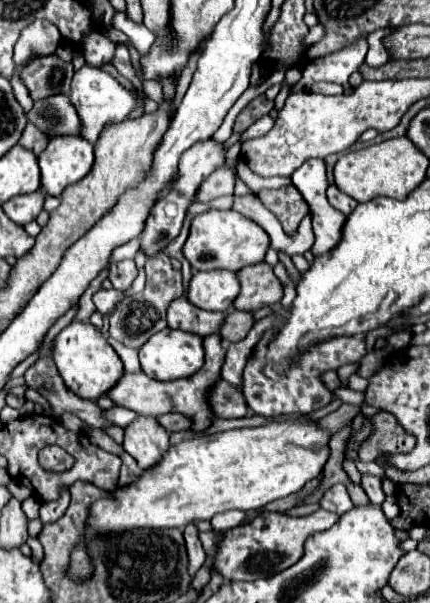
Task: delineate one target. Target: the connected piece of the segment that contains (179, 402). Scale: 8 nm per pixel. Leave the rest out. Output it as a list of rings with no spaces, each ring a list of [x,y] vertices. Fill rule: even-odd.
[[[220,335],[206,337],[204,351],[206,351],[206,363],[194,377],[186,377],[182,381],[162,381],[160,383],[156,379],[150,379],[146,373],[124,373],[122,379],[118,381],[118,385],[108,393],[108,397],[114,399],[120,407],[132,409],[132,411],[136,411],[140,415],[148,415],[148,417],[160,417],[164,413],[182,413],[188,419],[192,419],[194,433],[206,431],[214,421],[214,413],[210,413],[210,405],[206,405],[206,393],[210,393],[210,389],[214,389],[216,381],[220,379],[220,369],[224,365],[224,353],[226,353],[226,349],[222,347]]]

